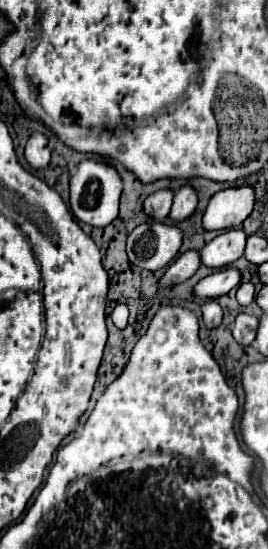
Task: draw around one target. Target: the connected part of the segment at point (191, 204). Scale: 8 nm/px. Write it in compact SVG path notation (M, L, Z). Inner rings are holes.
M182 186L176 194L174 194L174 204L172 204L172 210L170 210L170 218L172 220L184 220L188 218L194 208L198 204L198 196L196 196L196 190L192 186Z

